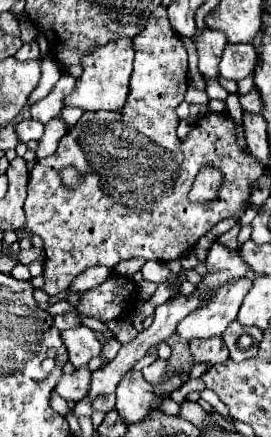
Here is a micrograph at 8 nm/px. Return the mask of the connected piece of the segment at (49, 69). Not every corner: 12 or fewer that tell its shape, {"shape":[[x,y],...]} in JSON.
{"shape":[[51,57],[43,59],[37,91],[29,105],[45,97],[61,77],[57,63]]}

